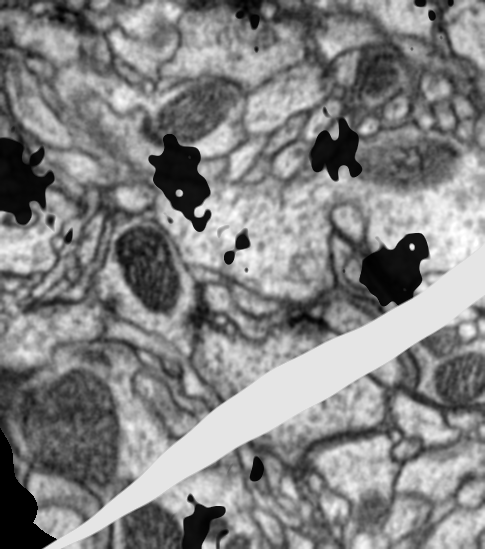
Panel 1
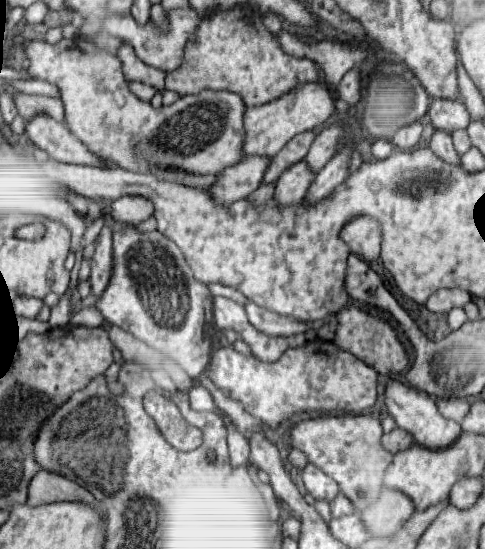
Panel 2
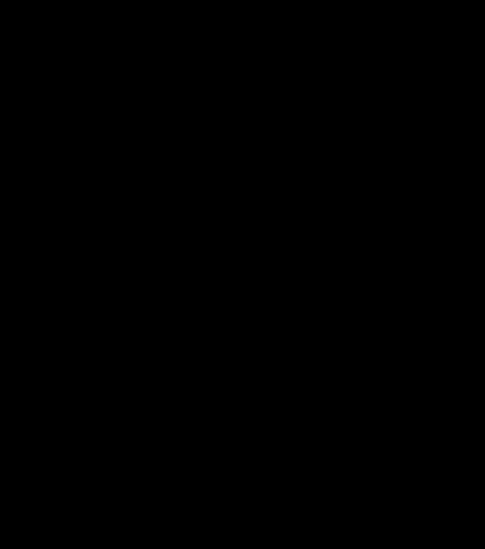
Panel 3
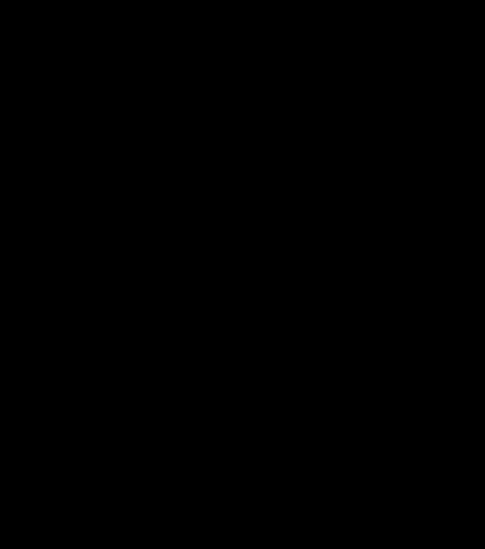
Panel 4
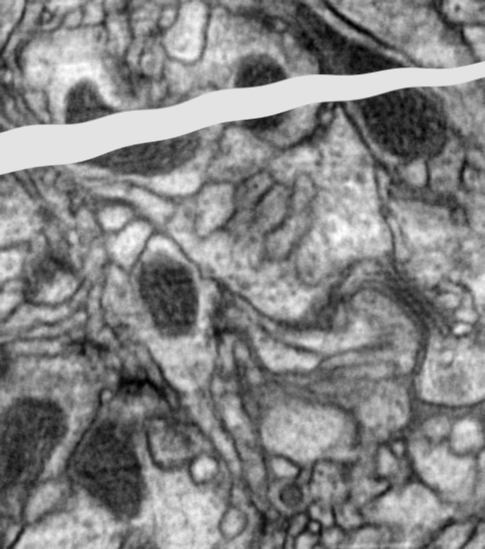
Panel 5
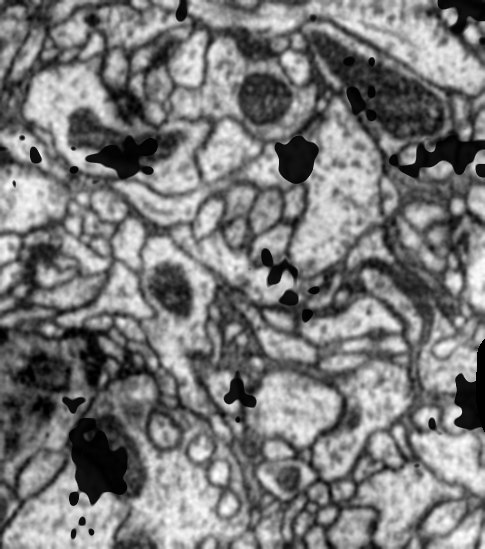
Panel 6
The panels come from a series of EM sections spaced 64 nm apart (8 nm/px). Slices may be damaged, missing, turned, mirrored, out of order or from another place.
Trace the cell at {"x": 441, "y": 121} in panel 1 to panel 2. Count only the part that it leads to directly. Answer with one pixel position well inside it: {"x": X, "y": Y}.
{"x": 462, "y": 144}

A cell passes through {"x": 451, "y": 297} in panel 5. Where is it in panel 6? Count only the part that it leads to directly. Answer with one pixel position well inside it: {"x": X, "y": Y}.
{"x": 454, "y": 282}

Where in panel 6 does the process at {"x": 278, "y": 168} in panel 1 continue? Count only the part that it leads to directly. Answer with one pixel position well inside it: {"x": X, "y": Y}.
{"x": 266, "y": 212}

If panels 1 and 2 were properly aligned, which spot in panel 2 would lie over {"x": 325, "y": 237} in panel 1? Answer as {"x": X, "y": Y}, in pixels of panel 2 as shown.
{"x": 339, "y": 259}

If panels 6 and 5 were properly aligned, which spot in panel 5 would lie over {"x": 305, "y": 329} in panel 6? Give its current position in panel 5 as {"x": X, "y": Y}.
{"x": 307, "y": 342}

